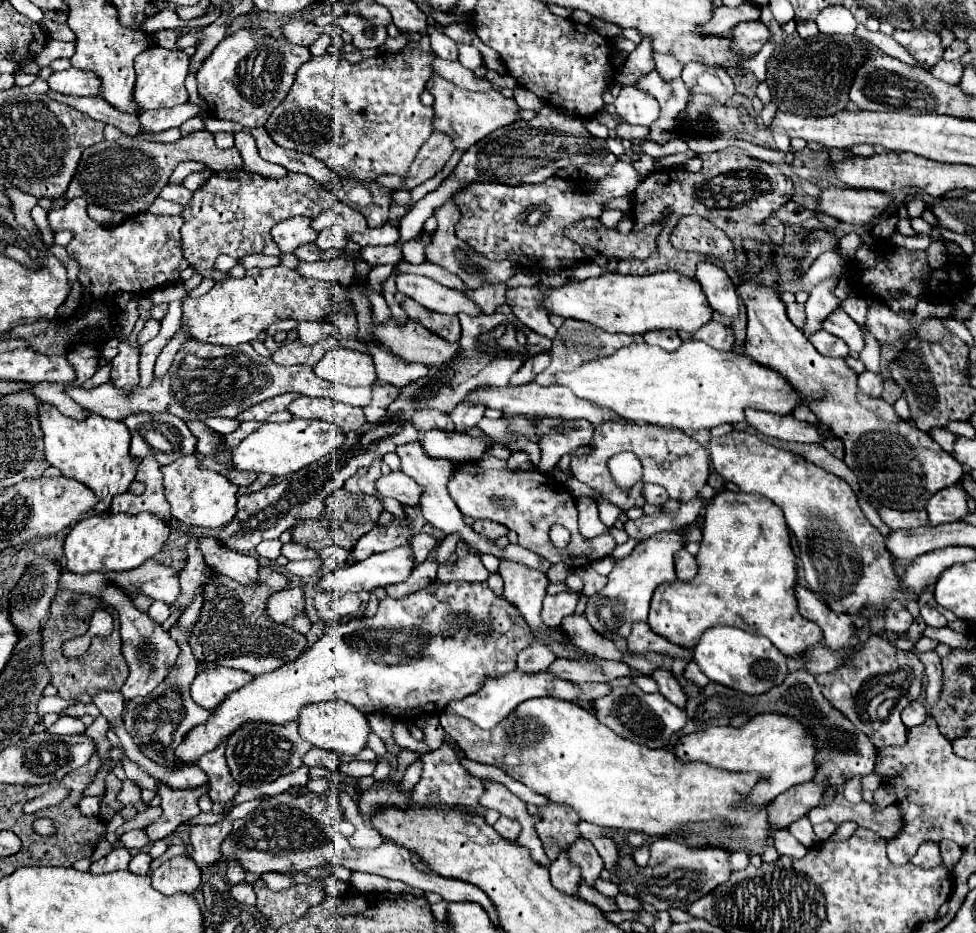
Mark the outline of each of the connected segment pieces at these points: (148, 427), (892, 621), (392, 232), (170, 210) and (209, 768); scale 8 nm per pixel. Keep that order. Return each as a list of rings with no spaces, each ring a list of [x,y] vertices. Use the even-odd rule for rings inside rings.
[[[137,414],[137,416],[129,416],[123,420],[125,426],[131,430],[131,456],[143,458],[147,454],[155,456],[159,464],[169,464],[185,454],[193,454],[195,446],[197,446],[197,438],[189,432],[187,424],[173,416],[173,414]]]
[[[897,608],[897,612],[889,612],[889,620],[885,620],[885,626],[887,626],[887,630],[901,636],[909,630],[911,622],[913,622],[913,618],[907,612],[907,608]]]
[[[389,222],[379,228],[367,228],[361,234],[351,234],[351,240],[363,246],[391,246],[399,242],[399,230]]]
[[[157,196],[155,202],[149,206],[149,210],[153,214],[181,214],[183,212],[183,206],[177,204],[177,202],[167,202],[161,196]]]
[[[221,744],[217,750],[209,752],[207,756],[201,756],[201,760],[197,764],[203,768],[203,772],[209,778],[211,800],[229,804],[231,798],[237,794],[239,784],[233,780],[229,766],[225,762],[225,744]]]

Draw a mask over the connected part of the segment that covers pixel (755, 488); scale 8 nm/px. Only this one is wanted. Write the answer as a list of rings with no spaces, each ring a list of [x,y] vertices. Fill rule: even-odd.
[[[737,430],[721,438],[711,438],[709,456],[711,456],[713,468],[725,480],[735,482],[741,492],[761,494],[783,510],[787,526],[799,546],[799,558],[805,570],[805,580],[809,588],[831,610],[845,612],[845,614],[857,614],[861,608],[865,608],[865,604],[881,604],[881,600],[885,600],[885,596],[889,596],[889,592],[897,588],[897,576],[893,572],[891,556],[885,548],[885,536],[863,516],[857,504],[855,492],[843,478],[831,472],[825,472],[823,468],[807,462],[805,458],[795,456],[793,452],[775,448],[759,440],[753,434],[737,432]]]

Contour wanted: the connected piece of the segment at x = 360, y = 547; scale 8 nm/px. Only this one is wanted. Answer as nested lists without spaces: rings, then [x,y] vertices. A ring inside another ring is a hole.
[[[405,518],[403,522],[393,520],[387,528],[375,526],[369,534],[361,536],[359,542],[355,544],[355,548],[349,552],[349,556],[353,560],[365,560],[365,556],[371,556],[371,554],[385,552],[385,550],[391,550],[391,548],[407,544],[409,536],[411,536],[409,518]]]

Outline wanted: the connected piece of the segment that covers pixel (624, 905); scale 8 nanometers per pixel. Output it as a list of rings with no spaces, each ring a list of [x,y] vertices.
[[[619,894],[617,898],[615,898],[615,902],[617,902],[617,906],[621,908],[621,910],[641,910],[641,902],[637,900],[637,898],[631,898],[631,896],[625,896],[625,894]]]

